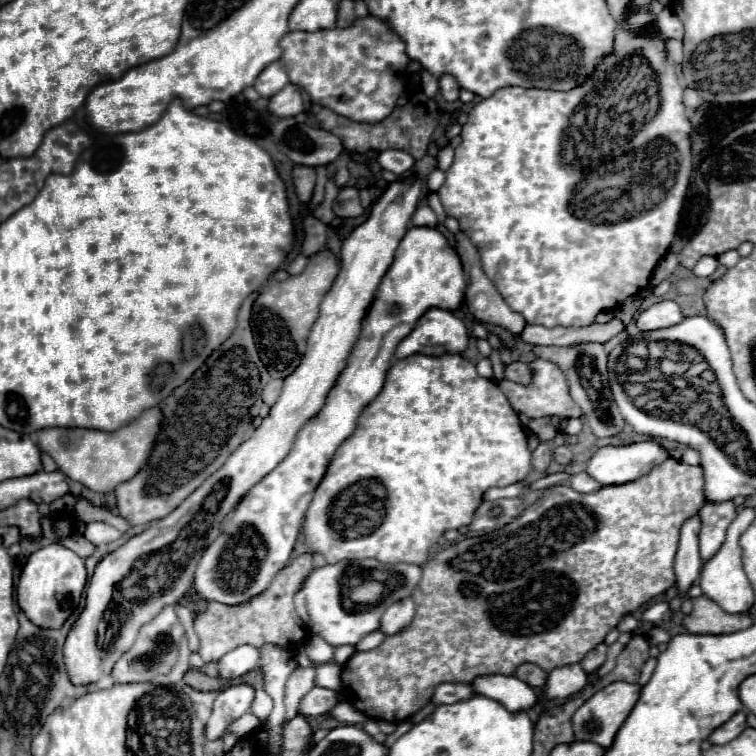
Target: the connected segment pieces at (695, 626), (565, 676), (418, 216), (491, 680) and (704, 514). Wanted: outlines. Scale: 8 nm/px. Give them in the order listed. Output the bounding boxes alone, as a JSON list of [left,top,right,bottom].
[[683,597,753,635],[543,663,587,701],[413,205,437,227],[471,675,537,711],[699,503,735,561]]

